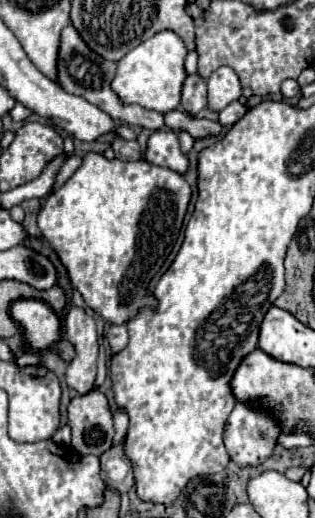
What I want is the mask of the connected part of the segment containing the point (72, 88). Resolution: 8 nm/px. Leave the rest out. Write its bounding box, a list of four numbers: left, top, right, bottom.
[59,25,165,131]

